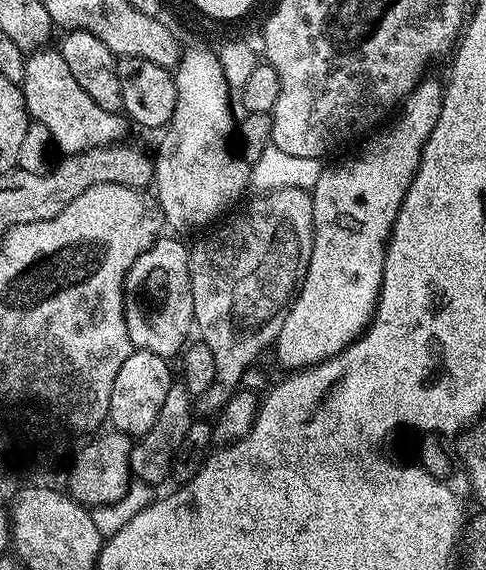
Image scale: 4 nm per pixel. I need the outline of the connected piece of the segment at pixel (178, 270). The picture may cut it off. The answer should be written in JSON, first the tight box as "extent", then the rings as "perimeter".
{"extent":[124,235,194,357],"perimeter":[[[165,235],[130,266],[124,279],[124,317],[133,349],[179,357],[194,332],[194,294],[190,290],[190,248]]]}

